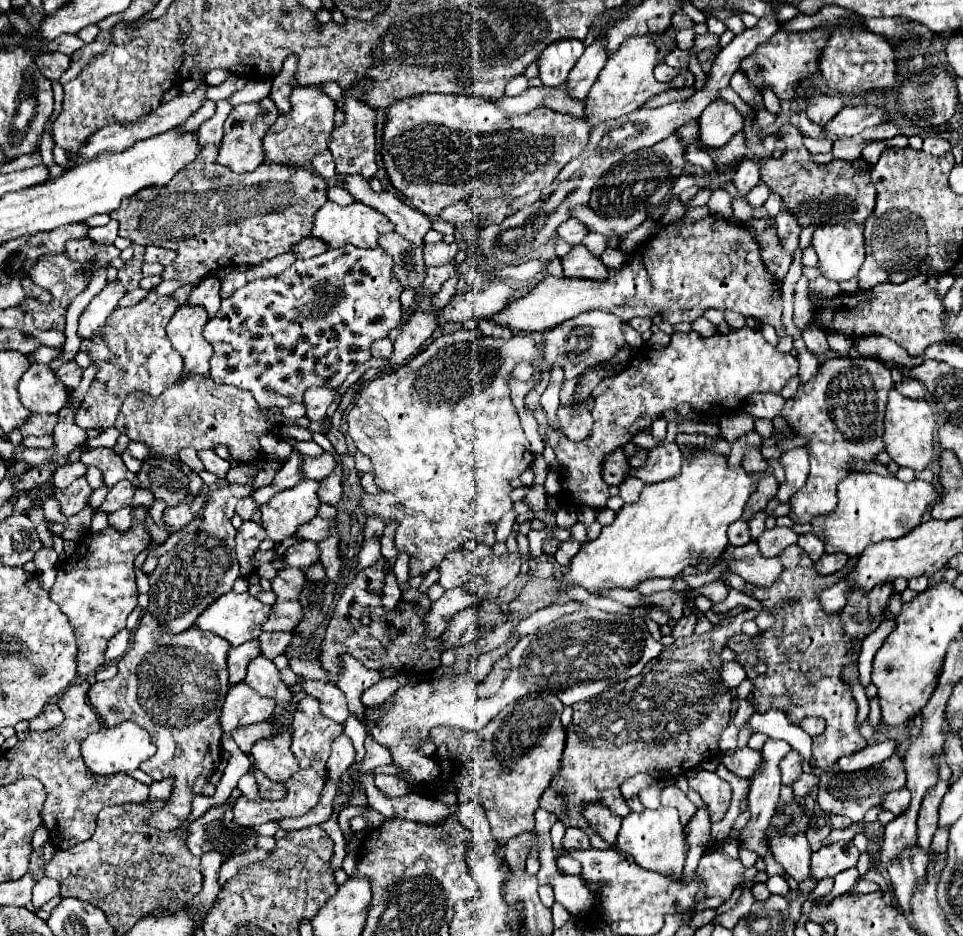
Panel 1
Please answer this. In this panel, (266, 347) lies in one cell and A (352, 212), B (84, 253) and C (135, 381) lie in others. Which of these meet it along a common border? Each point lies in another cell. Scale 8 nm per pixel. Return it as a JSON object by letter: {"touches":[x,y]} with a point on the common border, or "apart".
{"A":{"touches":[352,246]},"B":"apart","C":"apart"}

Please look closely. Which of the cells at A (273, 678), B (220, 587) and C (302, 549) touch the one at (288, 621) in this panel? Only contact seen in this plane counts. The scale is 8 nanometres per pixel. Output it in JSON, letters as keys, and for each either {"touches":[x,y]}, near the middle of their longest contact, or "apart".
{"A":"apart","B":"apart","C":{"touches":[293,567]}}

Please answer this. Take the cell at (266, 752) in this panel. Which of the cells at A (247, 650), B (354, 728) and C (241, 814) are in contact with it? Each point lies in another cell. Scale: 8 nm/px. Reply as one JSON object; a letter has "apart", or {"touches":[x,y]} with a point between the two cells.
{"A":"apart","B":"apart","C":{"touches":[293,753]}}

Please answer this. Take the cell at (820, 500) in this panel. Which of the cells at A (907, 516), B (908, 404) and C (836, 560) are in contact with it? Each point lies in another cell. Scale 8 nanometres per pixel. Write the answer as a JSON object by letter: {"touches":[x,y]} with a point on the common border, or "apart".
{"A":{"touches":[836,503]},"B":{"touches":[884,417]},"C":"apart"}

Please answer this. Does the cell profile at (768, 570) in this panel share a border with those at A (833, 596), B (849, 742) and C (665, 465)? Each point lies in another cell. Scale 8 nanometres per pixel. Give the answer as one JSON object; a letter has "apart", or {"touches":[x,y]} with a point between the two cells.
{"A":"apart","B":{"touches":[774,581]},"C":"apart"}

